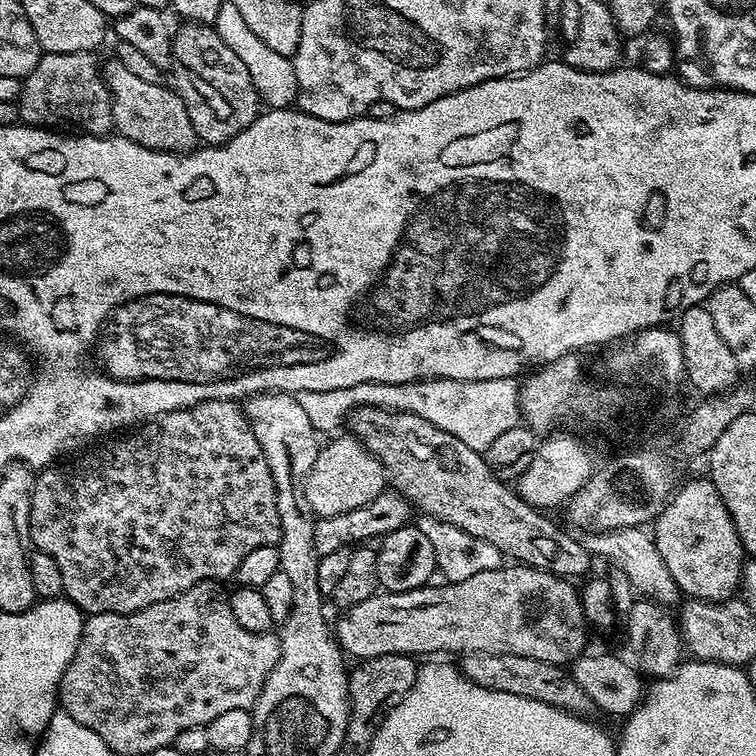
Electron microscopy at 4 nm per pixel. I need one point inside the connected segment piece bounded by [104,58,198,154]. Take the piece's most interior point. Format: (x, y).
(154, 116)

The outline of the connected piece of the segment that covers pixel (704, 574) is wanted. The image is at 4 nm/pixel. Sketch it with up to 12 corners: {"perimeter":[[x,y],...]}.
{"perimeter":[[711,480],[682,484],[655,517],[685,597],[733,599],[746,563]]}

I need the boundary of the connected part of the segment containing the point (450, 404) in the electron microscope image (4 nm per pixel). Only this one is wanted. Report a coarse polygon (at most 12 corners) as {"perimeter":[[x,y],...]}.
{"perimeter":[[520,382],[298,391],[319,433],[355,407],[417,414],[479,452],[519,425]]}

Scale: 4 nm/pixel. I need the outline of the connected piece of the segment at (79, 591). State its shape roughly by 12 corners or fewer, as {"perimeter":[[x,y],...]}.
{"perimeter":[[237,401],[35,477],[28,538],[81,612],[235,577],[279,541]]}

